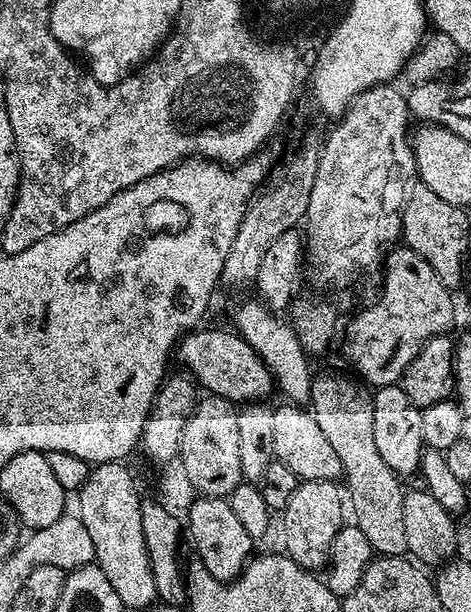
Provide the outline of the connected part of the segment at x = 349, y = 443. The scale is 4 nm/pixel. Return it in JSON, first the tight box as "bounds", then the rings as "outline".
{"bounds":[310,374,408,556],"outline":[[[317,374],[312,381],[310,410],[318,429],[322,429],[334,453],[338,453],[338,461],[342,461],[342,479],[348,482],[346,499],[350,504],[351,518],[352,515],[356,518],[353,519],[354,525],[362,529],[377,556],[403,556],[408,550],[406,528],[402,522],[405,488],[400,487],[401,476],[396,475],[378,454],[374,442],[373,392],[349,375]]]}

